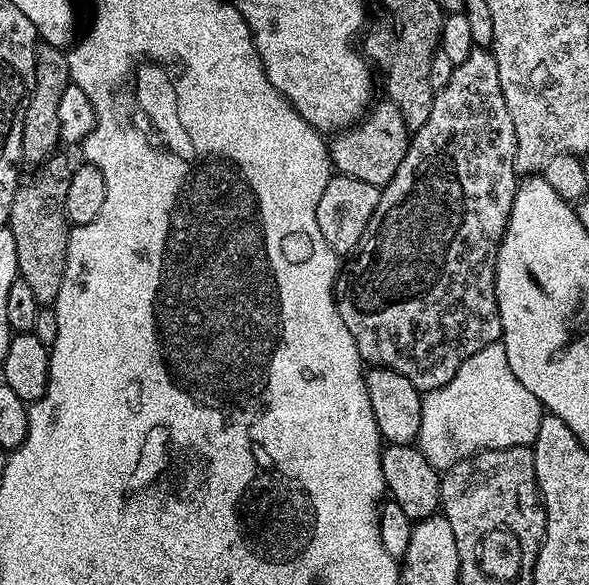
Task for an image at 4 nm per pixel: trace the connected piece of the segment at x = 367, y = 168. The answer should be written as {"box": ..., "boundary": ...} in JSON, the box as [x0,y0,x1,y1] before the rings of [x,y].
{"box":[329,101,411,188],"boundary":[[[376,101],[355,125],[340,129],[334,135],[336,138],[329,142],[331,164],[338,173],[380,188],[393,180],[397,168],[401,168],[401,160],[405,160],[407,147],[411,145],[411,134],[401,108],[393,101],[382,101]]]}

